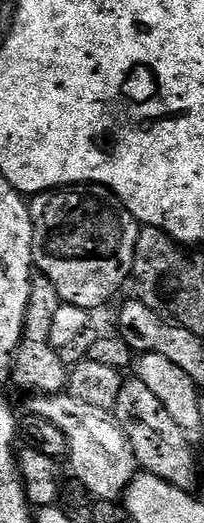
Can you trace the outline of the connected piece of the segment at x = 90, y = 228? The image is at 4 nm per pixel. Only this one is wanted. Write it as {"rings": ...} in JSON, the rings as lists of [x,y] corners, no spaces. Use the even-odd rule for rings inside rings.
{"rings":[[[83,183],[80,185],[74,185],[72,187],[58,187],[51,191],[42,191],[41,194],[32,196],[28,200],[29,204],[29,216],[31,217],[31,225],[33,226],[33,266],[36,268],[38,272],[43,276],[47,281],[51,281],[51,285],[55,285],[55,293],[61,299],[63,303],[70,303],[71,305],[79,305],[79,309],[83,309],[84,311],[88,311],[90,313],[96,312],[96,307],[101,307],[104,303],[109,303],[113,298],[117,295],[117,290],[120,289],[121,286],[124,285],[125,282],[130,282],[132,273],[133,273],[133,262],[135,261],[135,241],[139,241],[139,233],[141,232],[141,227],[138,224],[137,218],[122,205],[119,201],[119,197],[113,192],[109,191],[106,187],[101,187],[97,183]]]}

